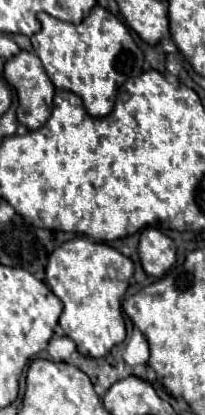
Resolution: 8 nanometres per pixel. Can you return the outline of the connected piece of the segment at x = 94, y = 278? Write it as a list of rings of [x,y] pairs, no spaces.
[[[73,238],[63,242],[47,262],[45,284],[65,304],[59,318],[63,332],[77,344],[79,354],[89,358],[105,356],[115,344],[125,340],[125,322],[121,298],[133,276],[133,262],[115,248],[91,238]]]

